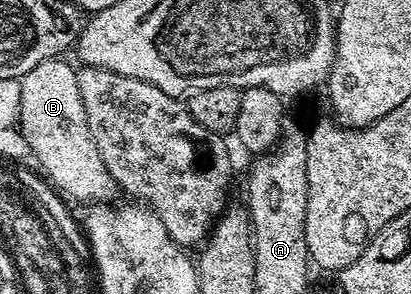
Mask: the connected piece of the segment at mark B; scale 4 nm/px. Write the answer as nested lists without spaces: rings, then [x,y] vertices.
[[[63,57],[42,60],[42,64],[37,64],[24,74],[27,79],[24,82],[24,132],[45,169],[48,169],[56,182],[63,185],[63,195],[69,199],[77,198],[83,204],[108,204],[118,194],[118,187],[106,164],[102,164],[94,136],[90,136],[90,120],[86,120],[86,104],[82,104],[82,92],[78,88],[77,67],[64,61],[68,60]]]

